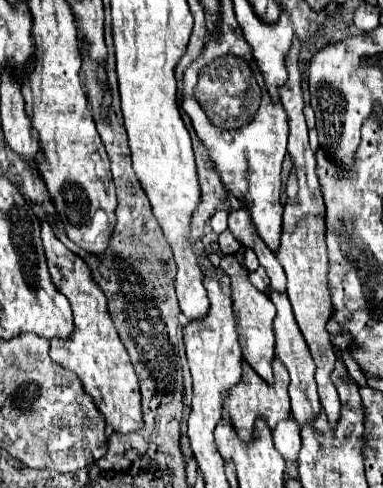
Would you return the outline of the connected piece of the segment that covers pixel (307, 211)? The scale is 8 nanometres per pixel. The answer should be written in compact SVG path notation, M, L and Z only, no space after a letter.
M295 41L289 57L287 57L287 69L289 69L289 81L281 89L281 103L289 115L289 153L293 157L293 165L297 167L297 179L299 179L299 201L295 205L287 203L283 213L283 233L281 233L281 247L277 251L277 261L285 269L287 275L287 295L293 305L293 313L297 319L297 325L301 327L301 333L311 349L311 355L315 359L317 371L315 381L319 387L319 401L323 405L323 411L327 415L329 425L337 425L341 415L341 403L337 389L331 381L331 369L337 363L337 355L333 349L331 335L327 331L327 321L331 317L331 291L329 291L329 257L327 257L327 243L325 243L325 203L323 203L323 191L315 173L315 153L309 149L309 137L307 137L307 125L303 117L303 95L301 95L301 71L297 67L297 55L299 55L299 43Z

